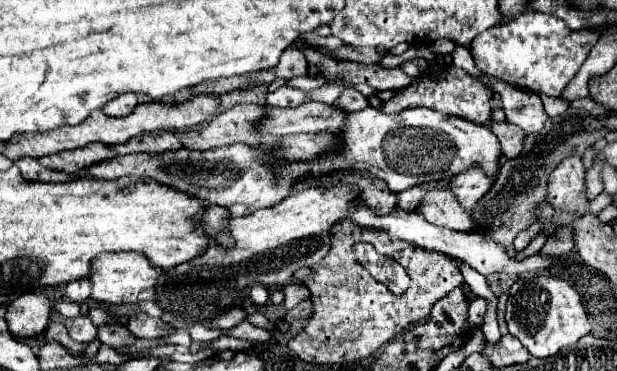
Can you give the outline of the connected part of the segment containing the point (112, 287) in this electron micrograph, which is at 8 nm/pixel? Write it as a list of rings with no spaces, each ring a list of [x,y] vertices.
[[[110,252],[96,256],[90,264],[94,270],[90,272],[92,294],[94,302],[108,302],[108,304],[136,304],[140,300],[154,300],[154,292],[158,286],[158,270],[140,256],[138,252]]]

